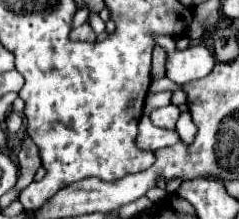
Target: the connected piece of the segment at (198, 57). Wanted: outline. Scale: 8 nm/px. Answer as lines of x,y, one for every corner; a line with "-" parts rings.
169,36
155,37
157,44
169,52
167,56
167,78
175,84
187,84
191,80
199,80
211,72
215,66
215,56
207,46
189,46
185,50
175,50
175,40

